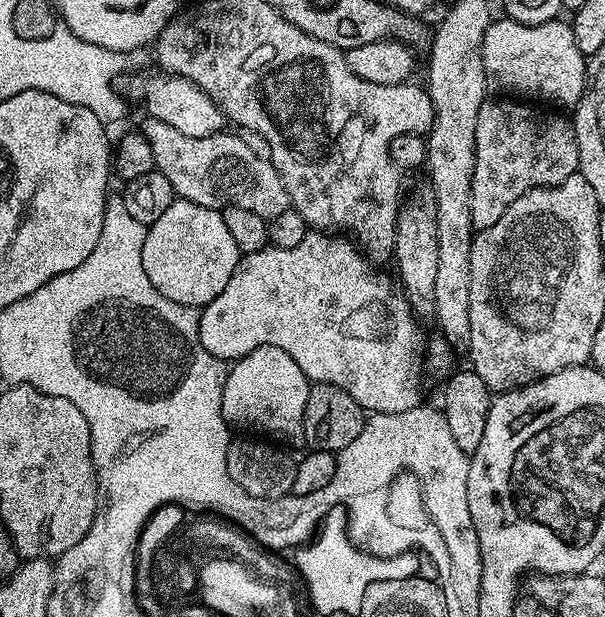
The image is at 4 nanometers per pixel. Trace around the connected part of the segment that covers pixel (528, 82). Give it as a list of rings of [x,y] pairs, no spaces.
[[[507,16],[497,17],[486,28],[486,36],[482,40],[482,64],[484,65],[484,77],[489,83],[492,82],[500,90],[505,90],[505,95],[519,96],[524,100],[540,100],[536,98],[552,98],[553,107],[564,108],[560,106],[568,106],[568,108],[574,108],[579,104],[580,97],[584,94],[584,76],[586,73],[586,55],[578,48],[578,44],[574,44],[574,32],[571,25],[567,21],[557,20],[554,22],[547,22],[546,24],[518,24],[514,19]]]

